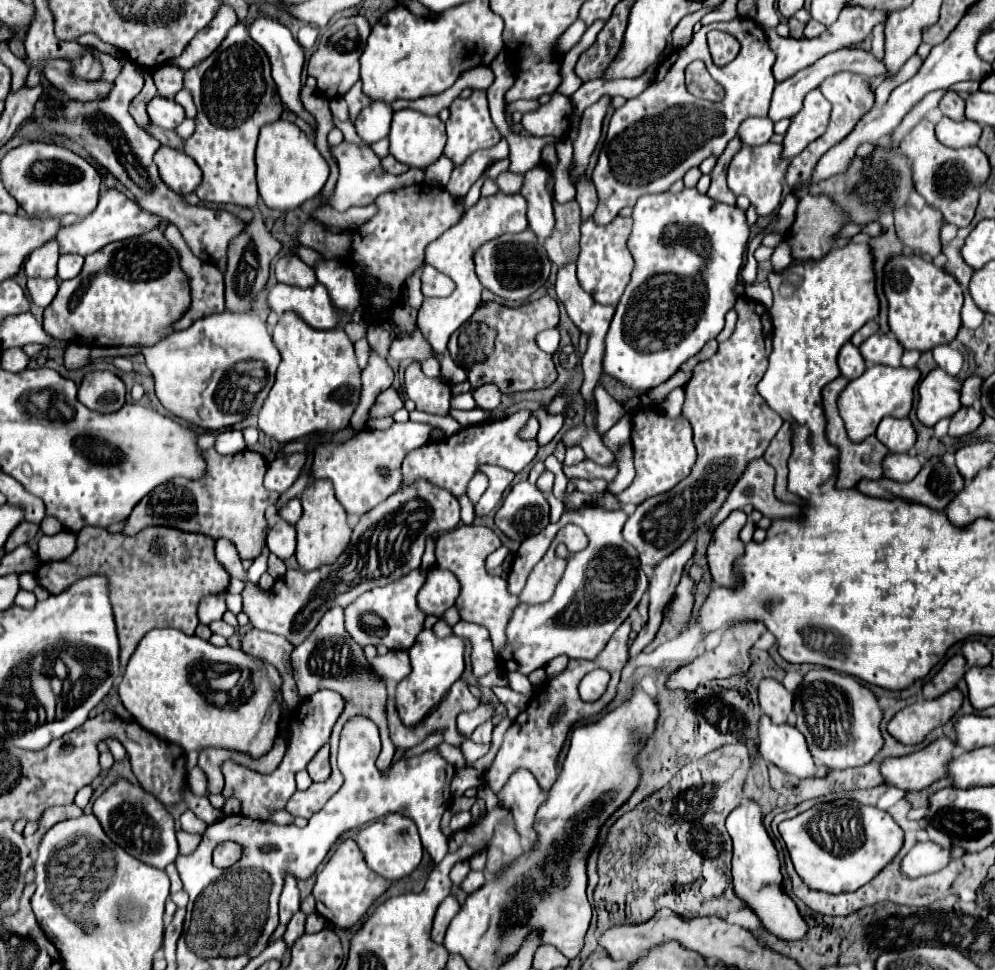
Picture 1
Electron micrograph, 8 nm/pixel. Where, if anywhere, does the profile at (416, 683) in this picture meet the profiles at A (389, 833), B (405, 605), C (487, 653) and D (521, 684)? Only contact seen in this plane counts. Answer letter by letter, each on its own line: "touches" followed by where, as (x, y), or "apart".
A: apart
B: touches (415, 639)
C: touches (459, 635)
D: apart

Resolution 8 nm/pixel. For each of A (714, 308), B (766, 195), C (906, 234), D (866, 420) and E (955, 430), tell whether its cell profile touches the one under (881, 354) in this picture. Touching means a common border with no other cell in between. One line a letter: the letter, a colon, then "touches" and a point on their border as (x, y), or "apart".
A: apart
B: apart
C: apart
D: touches (884, 365)
E: apart

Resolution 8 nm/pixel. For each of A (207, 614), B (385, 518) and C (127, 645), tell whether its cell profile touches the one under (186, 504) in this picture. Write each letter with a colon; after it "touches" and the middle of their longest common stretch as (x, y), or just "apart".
A: apart
B: touches (233, 545)
C: touches (172, 528)

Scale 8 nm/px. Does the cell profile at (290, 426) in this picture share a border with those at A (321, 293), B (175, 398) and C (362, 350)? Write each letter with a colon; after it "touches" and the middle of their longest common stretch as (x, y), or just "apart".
A: touches (308, 323)
B: touches (275, 372)
C: touches (356, 357)

